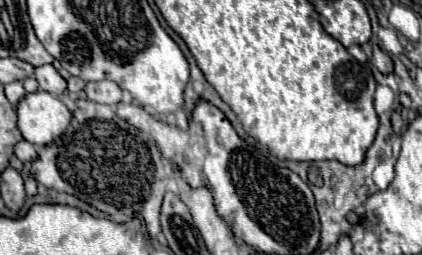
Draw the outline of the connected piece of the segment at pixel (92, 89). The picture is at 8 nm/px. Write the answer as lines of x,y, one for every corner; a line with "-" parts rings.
97,81
97,83
87,83
85,95
89,101
103,103
103,105
117,105
123,99
123,91
119,85
113,81

